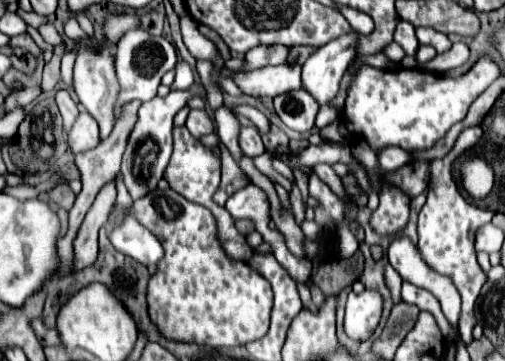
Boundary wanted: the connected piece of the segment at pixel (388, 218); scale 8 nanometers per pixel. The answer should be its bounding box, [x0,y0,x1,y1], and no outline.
[370,186,410,234]

